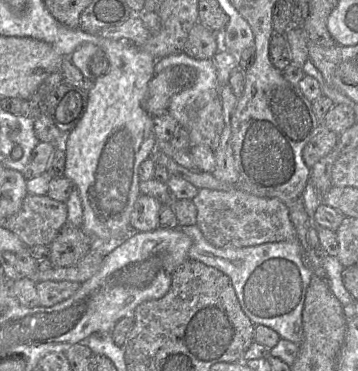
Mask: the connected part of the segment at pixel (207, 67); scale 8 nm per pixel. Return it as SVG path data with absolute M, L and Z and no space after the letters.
M184 52L169 55L156 60L155 74L171 66L184 65L196 72L194 84L170 98L168 111L181 126L186 126L190 113L202 106L211 97L219 95L220 84L212 59L195 59Z

